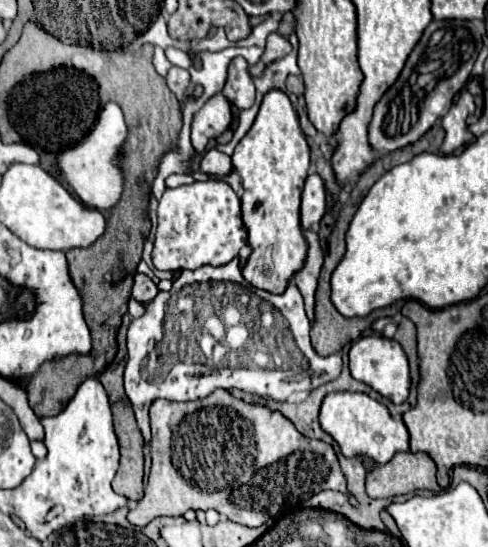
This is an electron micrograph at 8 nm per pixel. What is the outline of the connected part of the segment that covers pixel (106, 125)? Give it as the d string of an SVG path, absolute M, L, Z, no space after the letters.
M107 103L101 109L101 115L97 117L93 125L93 131L89 131L75 147L67 147L65 151L57 155L55 167L61 179L71 187L71 190L87 207L105 211L117 205L117 201L121 199L125 179L123 179L123 167L121 167L119 153L125 143L125 137L127 137L127 127L125 127L119 105Z

